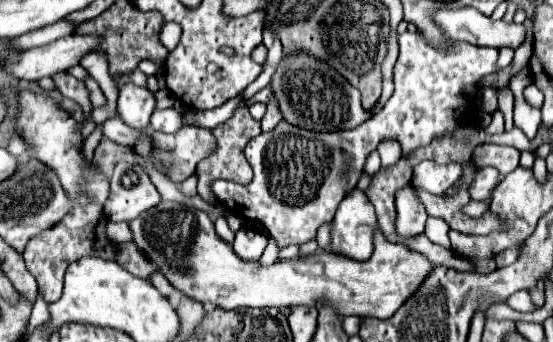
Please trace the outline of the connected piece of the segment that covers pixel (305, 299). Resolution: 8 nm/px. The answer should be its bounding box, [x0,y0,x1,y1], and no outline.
[130,200,434,318]

